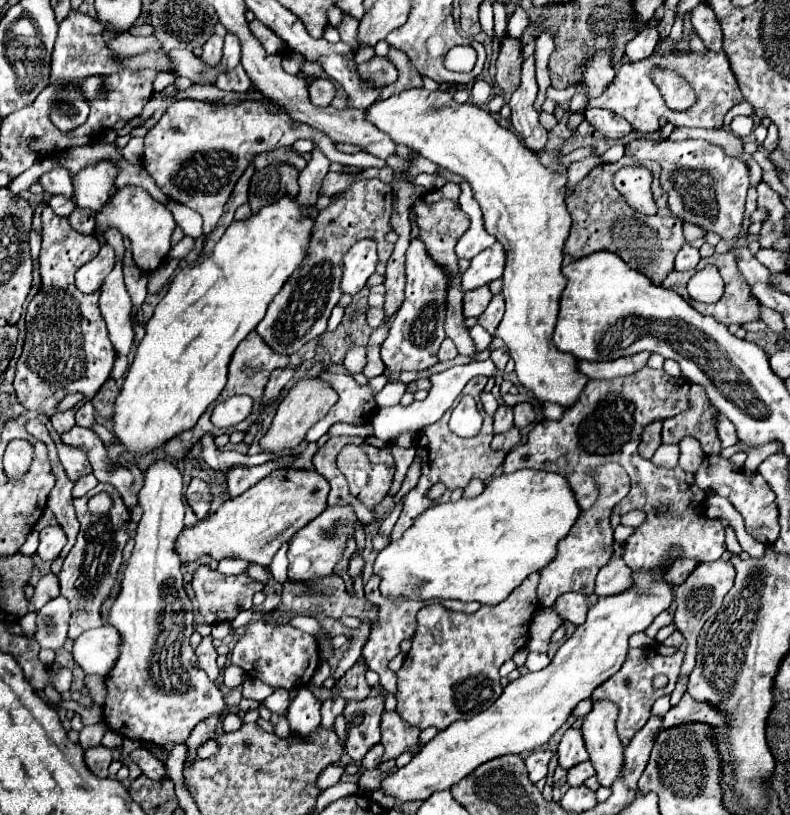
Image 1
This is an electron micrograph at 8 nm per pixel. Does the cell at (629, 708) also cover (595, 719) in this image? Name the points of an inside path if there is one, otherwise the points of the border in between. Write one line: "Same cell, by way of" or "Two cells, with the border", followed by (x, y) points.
Two cells, with the border (593, 700), (606, 699), (617, 704), (619, 709), (617, 733), (625, 747)

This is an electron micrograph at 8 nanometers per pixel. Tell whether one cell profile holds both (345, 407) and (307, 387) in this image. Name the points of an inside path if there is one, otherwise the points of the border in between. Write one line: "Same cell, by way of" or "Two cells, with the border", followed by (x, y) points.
Two cells, with the border (308, 432), (318, 420), (329, 414), (330, 408), (339, 400), (338, 393), (332, 388), (332, 385), (329, 385), (329, 382), (321, 381), (319, 377)

